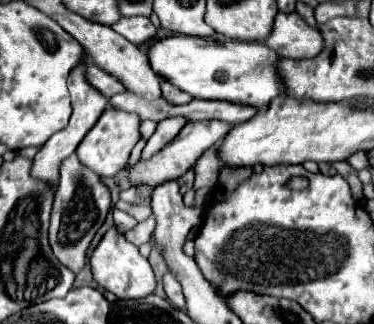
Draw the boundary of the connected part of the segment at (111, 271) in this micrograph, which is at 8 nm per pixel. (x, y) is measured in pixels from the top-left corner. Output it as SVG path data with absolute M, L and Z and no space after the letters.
M110 228L102 242L98 244L98 248L94 250L92 258L90 258L90 266L92 266L92 274L94 280L108 292L116 294L116 298L120 300L134 300L134 298L146 298L150 294L154 294L156 290L156 278L154 278L154 270L148 264L148 260L144 256L140 256L138 246L134 246L132 242L128 242L124 236L120 236L114 228Z

